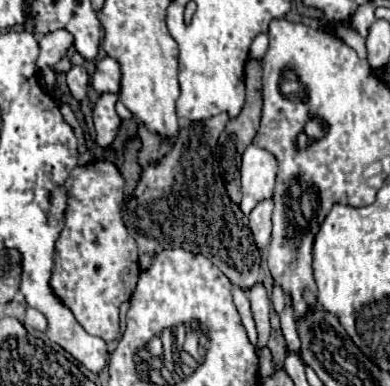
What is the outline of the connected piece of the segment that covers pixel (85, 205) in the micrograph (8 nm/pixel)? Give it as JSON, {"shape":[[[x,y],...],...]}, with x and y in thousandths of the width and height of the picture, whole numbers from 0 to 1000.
{"shape":[[[244,415],[218,430],[192,430],[167,466],[172,492],[172,539],[167,539],[167,585],[141,627],[141,689],[131,710],[136,762],[187,808],[192,829],[233,865],[254,870],[269,886],[305,876],[305,793],[326,782],[346,751],[356,720],[356,658],[351,627],[336,617],[315,575],[315,523],[321,523],[321,466],[300,430],[274,415]]]}

